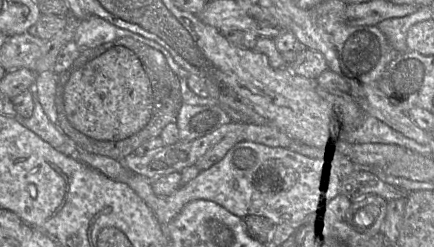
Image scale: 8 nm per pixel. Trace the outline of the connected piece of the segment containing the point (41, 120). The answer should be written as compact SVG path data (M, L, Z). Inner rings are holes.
M35 88L32 91L34 94L34 110L32 116L30 118L23 118L16 114L16 120L56 150L66 155L76 156L77 147L70 143L70 139L49 120L39 103Z

